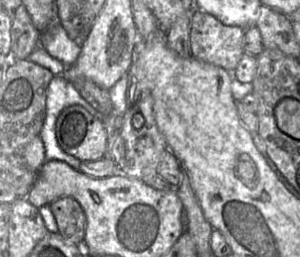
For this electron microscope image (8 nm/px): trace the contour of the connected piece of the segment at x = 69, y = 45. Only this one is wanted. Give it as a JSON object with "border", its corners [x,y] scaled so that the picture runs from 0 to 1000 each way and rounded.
{"border":[[[200,89],[173,105],[163,97],[133,140],[130,179],[177,226],[213,245],[220,261],[243,253],[270,202],[270,175],[230,148]]]}

